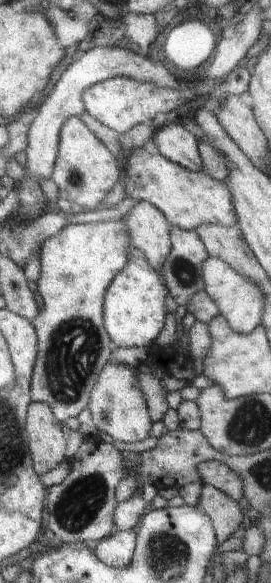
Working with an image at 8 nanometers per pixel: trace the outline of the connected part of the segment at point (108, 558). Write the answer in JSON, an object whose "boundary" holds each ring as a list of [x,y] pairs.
{"boundary":[[[114,530],[113,534],[92,546],[95,554],[109,567],[127,567],[134,555],[137,531]]]}

